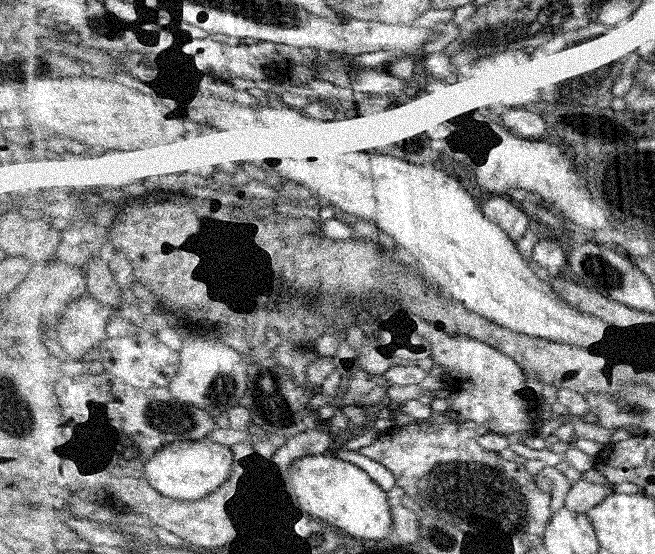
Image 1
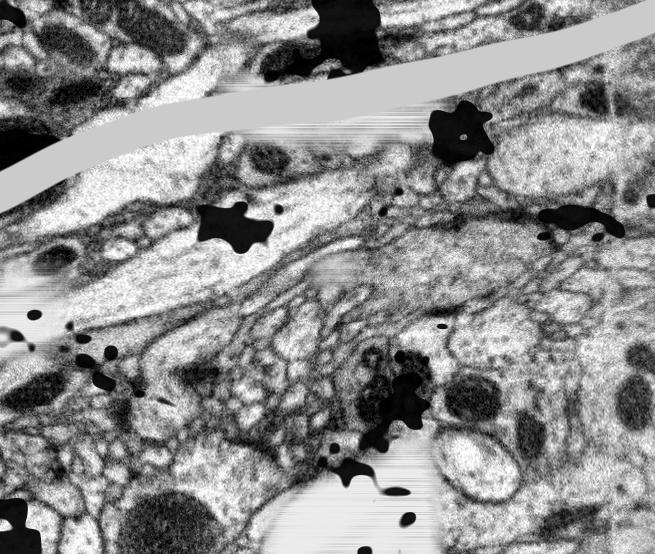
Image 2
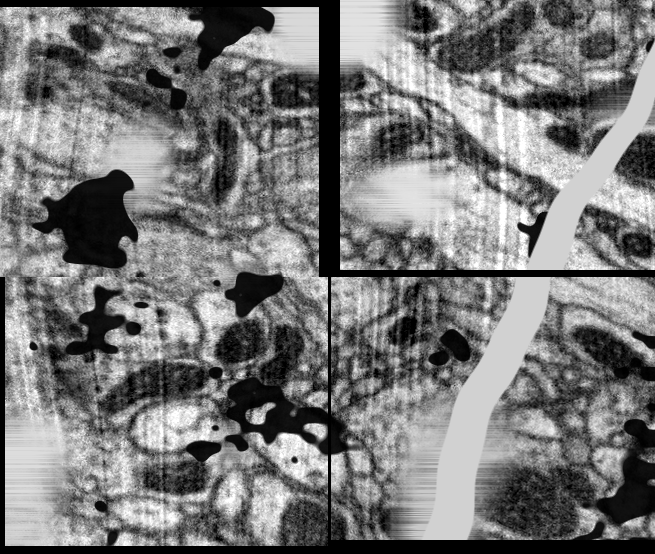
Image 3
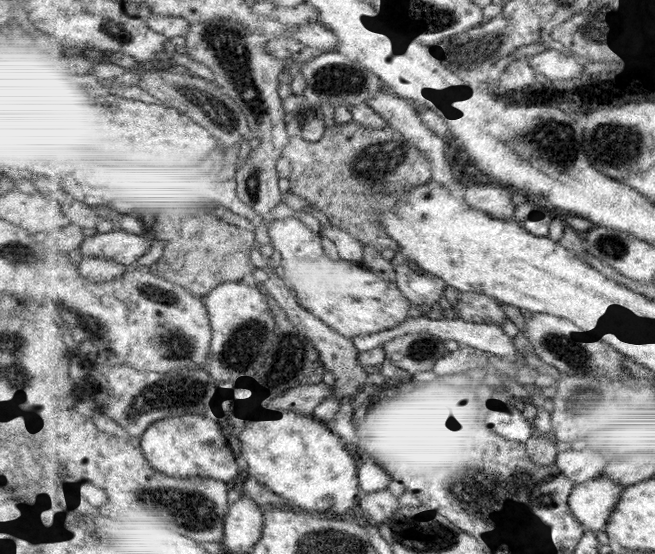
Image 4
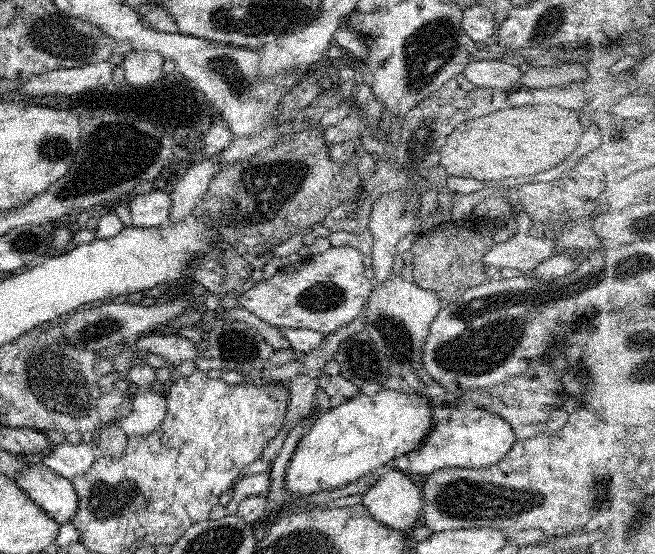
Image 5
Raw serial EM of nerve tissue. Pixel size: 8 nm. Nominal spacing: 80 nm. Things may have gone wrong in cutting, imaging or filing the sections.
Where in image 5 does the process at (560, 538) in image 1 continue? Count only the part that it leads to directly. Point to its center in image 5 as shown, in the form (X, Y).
(56, 496)

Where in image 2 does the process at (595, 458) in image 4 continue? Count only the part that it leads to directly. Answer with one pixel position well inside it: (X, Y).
(90, 489)

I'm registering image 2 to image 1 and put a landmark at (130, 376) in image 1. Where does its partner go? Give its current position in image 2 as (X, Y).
(505, 354)

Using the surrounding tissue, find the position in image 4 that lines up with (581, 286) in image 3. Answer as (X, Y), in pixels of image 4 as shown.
(557, 296)

